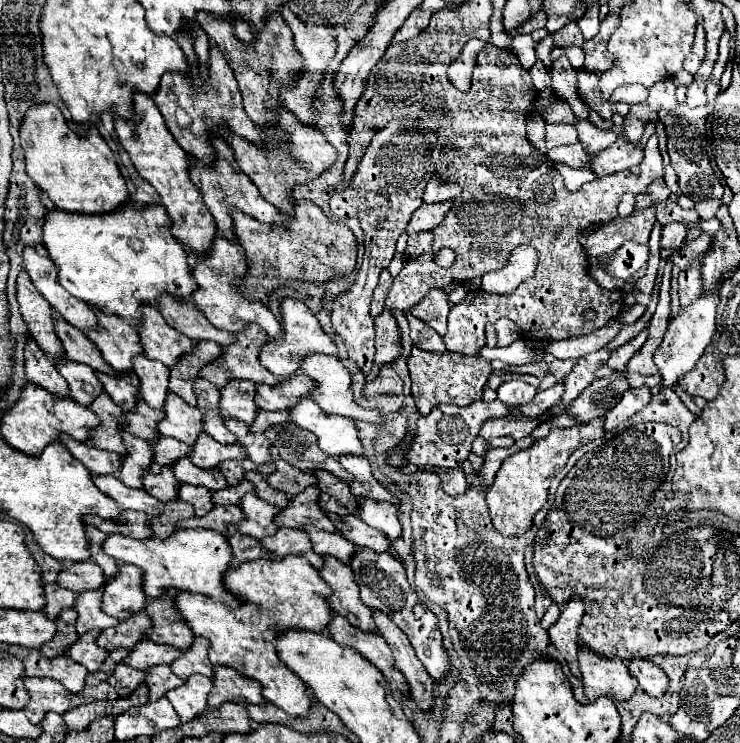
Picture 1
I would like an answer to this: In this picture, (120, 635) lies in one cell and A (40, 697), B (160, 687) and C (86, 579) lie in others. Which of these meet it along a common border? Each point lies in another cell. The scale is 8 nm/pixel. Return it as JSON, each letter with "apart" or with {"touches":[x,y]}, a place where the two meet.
{"A":"apart","B":"apart","C":"apart"}

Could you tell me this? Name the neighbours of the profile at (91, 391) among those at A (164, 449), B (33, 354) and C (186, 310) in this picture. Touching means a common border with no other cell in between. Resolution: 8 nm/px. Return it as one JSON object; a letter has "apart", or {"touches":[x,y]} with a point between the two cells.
{"A":"apart","B":{"touches":[63,377]},"C":"apart"}

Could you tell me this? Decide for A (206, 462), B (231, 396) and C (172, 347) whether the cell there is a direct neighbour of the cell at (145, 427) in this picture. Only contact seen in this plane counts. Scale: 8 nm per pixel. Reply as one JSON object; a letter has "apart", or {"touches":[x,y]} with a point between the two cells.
{"A":"apart","B":"apart","C":"apart"}

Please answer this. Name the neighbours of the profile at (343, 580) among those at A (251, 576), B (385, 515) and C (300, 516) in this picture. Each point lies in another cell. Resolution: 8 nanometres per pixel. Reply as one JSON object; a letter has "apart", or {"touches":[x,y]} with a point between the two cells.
{"A":{"touches":[331,589]},"B":"apart","C":"apart"}

